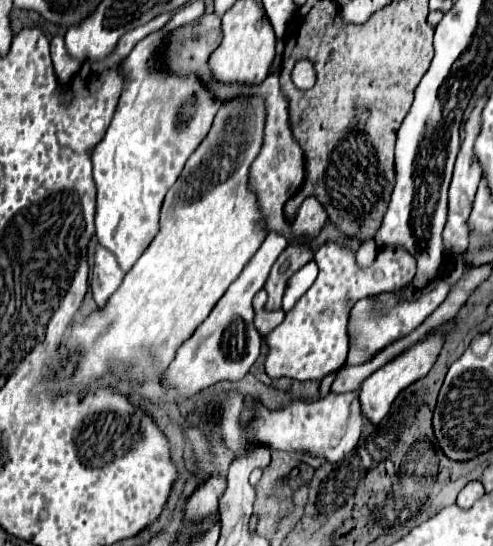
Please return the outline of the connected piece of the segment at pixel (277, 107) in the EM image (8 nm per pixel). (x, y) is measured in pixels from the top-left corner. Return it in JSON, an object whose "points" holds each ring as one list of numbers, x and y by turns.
{"points":[[277,55,269,69,269,73,272,74,269,74,263,83,257,85,259,95,265,97,265,103,267,103,267,123,265,123,263,149,255,159,255,163,251,165,251,175,249,175,251,187,257,193,259,207,263,209,269,231,281,231,281,211,283,211,283,205,287,203,287,197,291,197,291,187,295,195,295,191,299,191,299,187,303,185,303,151,291,135,287,99,279,91,279,69,281,69,281,57]]}

